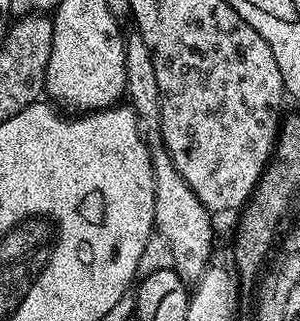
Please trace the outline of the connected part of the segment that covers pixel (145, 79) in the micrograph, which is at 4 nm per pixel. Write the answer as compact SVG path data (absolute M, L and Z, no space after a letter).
M136 31L130 32L125 38L125 97L128 104L137 112L137 126L141 128L141 136L149 146L153 174L155 175L155 219L156 232L171 247L173 268L187 283L196 282L206 269L210 268L209 256L213 253L213 221L210 211L199 203L199 199L191 187L175 171L171 163L171 155L165 149L161 138L161 96L159 82L155 80L155 62L151 60L151 51L147 43L143 43L143 35Z

